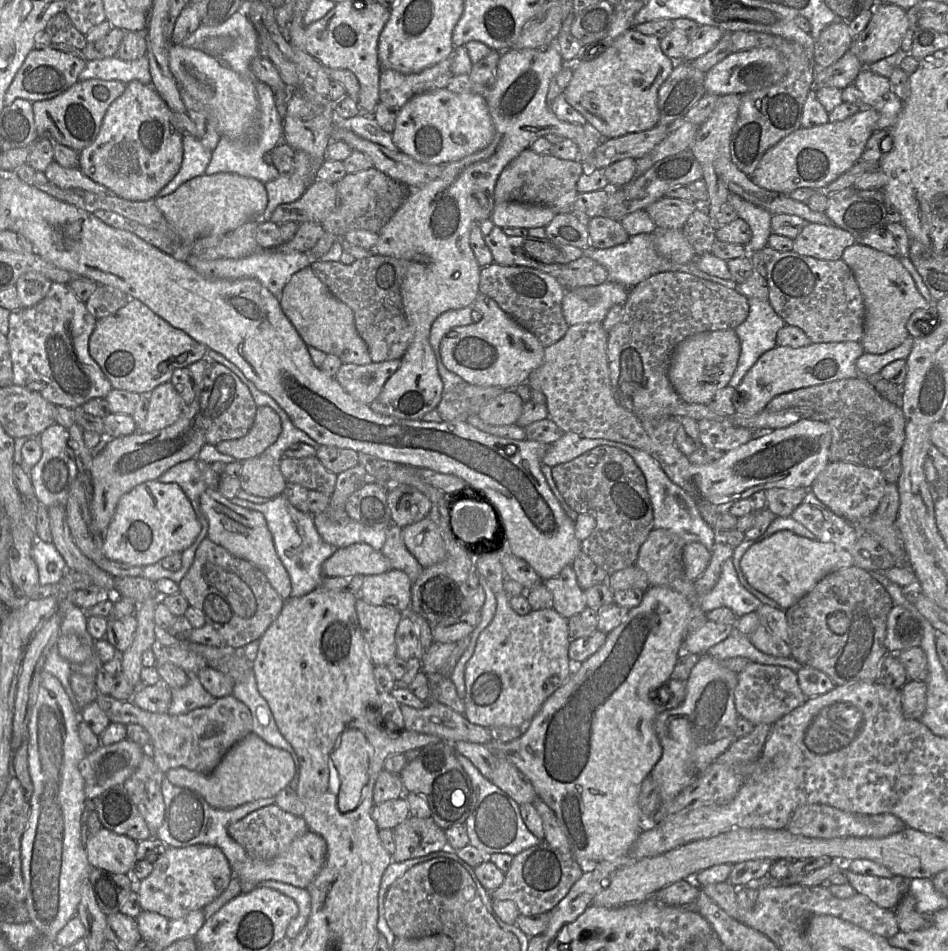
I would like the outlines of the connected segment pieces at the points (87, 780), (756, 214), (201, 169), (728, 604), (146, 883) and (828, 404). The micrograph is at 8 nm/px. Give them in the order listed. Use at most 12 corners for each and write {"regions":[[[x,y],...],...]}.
{"regions":[[[128,739],[100,745],[82,761],[84,792],[94,800],[122,785],[145,748]],[[734,193],[727,203],[751,229],[747,253],[767,246],[772,214]],[[182,135],[179,171],[157,194],[172,193],[204,174],[212,151],[192,136]],[[731,559],[701,601],[704,613],[720,607],[737,617],[762,603],[740,583]],[[167,846],[136,882],[140,907],[175,920],[233,876],[217,847]],[[869,379],[792,390],[831,429],[829,462],[881,468],[903,446],[901,407]]]}

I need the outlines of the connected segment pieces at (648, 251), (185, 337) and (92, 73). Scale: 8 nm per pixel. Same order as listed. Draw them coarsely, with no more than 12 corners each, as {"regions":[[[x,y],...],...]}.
{"regions":[[[653,234],[629,236],[611,248],[588,246],[584,255],[606,269],[608,281],[633,288],[661,272],[685,272],[735,289],[655,250]],[[136,298],[97,319],[112,388],[150,394],[210,348]],[[146,55],[90,60],[78,76],[151,84]]]}

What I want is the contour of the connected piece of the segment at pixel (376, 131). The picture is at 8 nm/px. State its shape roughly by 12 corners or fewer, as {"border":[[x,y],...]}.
{"border":[[333,110],[333,125],[391,151],[398,148],[392,133],[373,115],[361,113],[343,119]]}

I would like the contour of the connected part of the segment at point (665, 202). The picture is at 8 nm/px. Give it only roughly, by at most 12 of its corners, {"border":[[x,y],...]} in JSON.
{"border":[[663,197],[645,211],[657,228],[682,229],[698,204]]}

